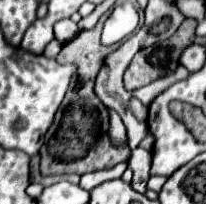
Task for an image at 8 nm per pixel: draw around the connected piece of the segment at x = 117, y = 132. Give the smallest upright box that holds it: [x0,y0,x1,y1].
[110,111,126,143]

